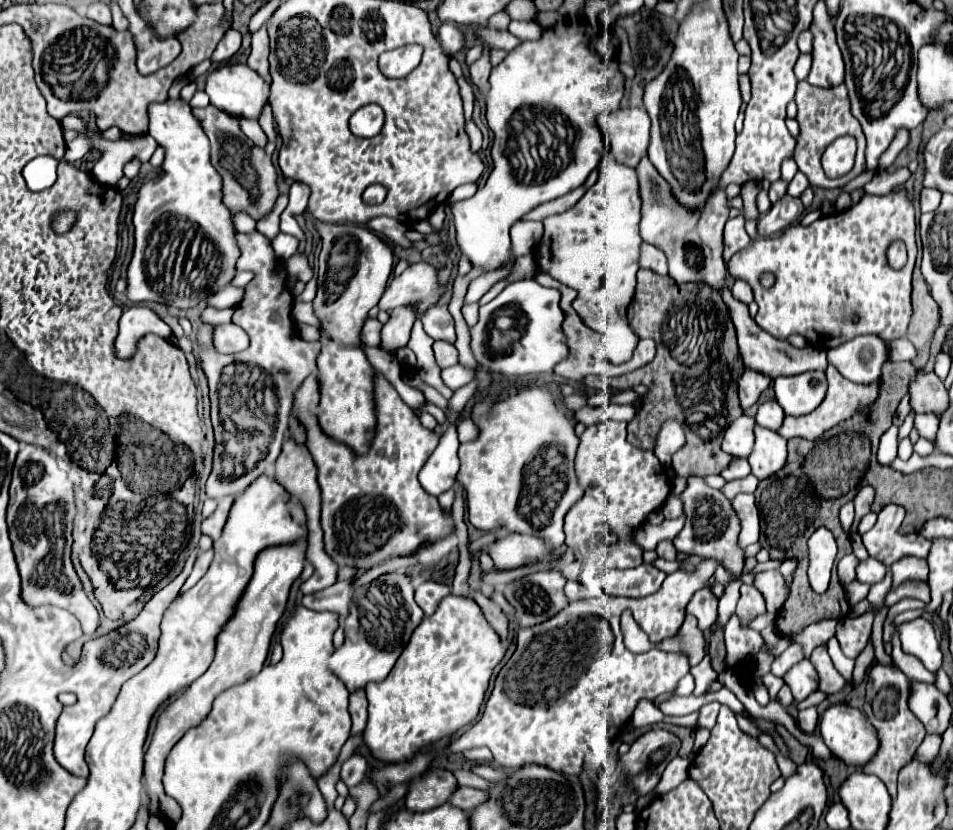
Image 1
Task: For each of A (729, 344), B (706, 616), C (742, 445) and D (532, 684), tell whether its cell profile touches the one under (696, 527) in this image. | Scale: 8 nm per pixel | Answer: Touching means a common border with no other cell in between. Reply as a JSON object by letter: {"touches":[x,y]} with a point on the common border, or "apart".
{"A":{"touches":[696,475]},"B":{"touches":[716,611]},"C":"apart","D":{"touches":[714,559]}}

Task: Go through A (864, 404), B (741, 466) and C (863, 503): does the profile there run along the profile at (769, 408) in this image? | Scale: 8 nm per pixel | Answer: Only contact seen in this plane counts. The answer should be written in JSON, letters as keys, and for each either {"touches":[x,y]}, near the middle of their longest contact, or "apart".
{"A":{"touches":[782,424]},"B":"apart","C":"apart"}

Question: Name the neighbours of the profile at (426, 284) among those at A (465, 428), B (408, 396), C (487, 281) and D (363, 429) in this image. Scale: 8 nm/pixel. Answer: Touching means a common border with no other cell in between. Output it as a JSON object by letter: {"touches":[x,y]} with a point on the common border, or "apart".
{"A":"apart","B":"apart","C":"apart","D":{"touches":[382,294]}}

